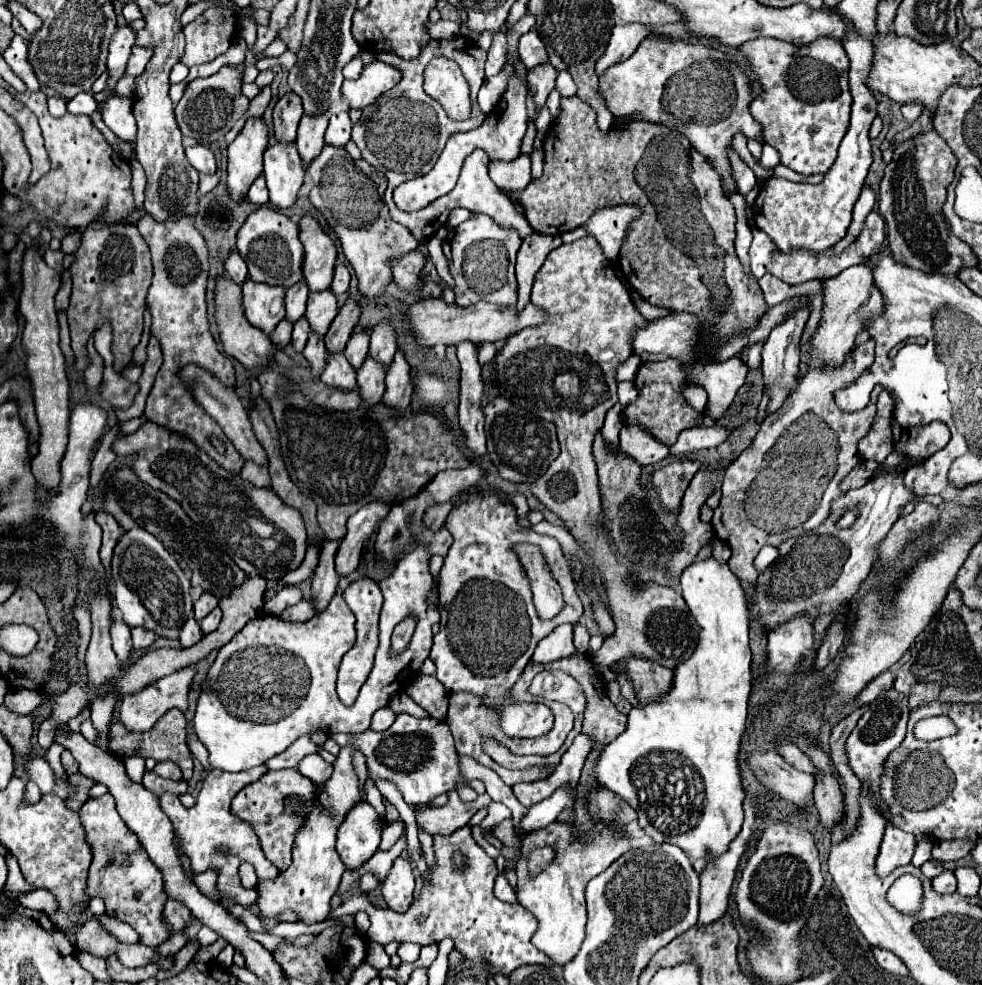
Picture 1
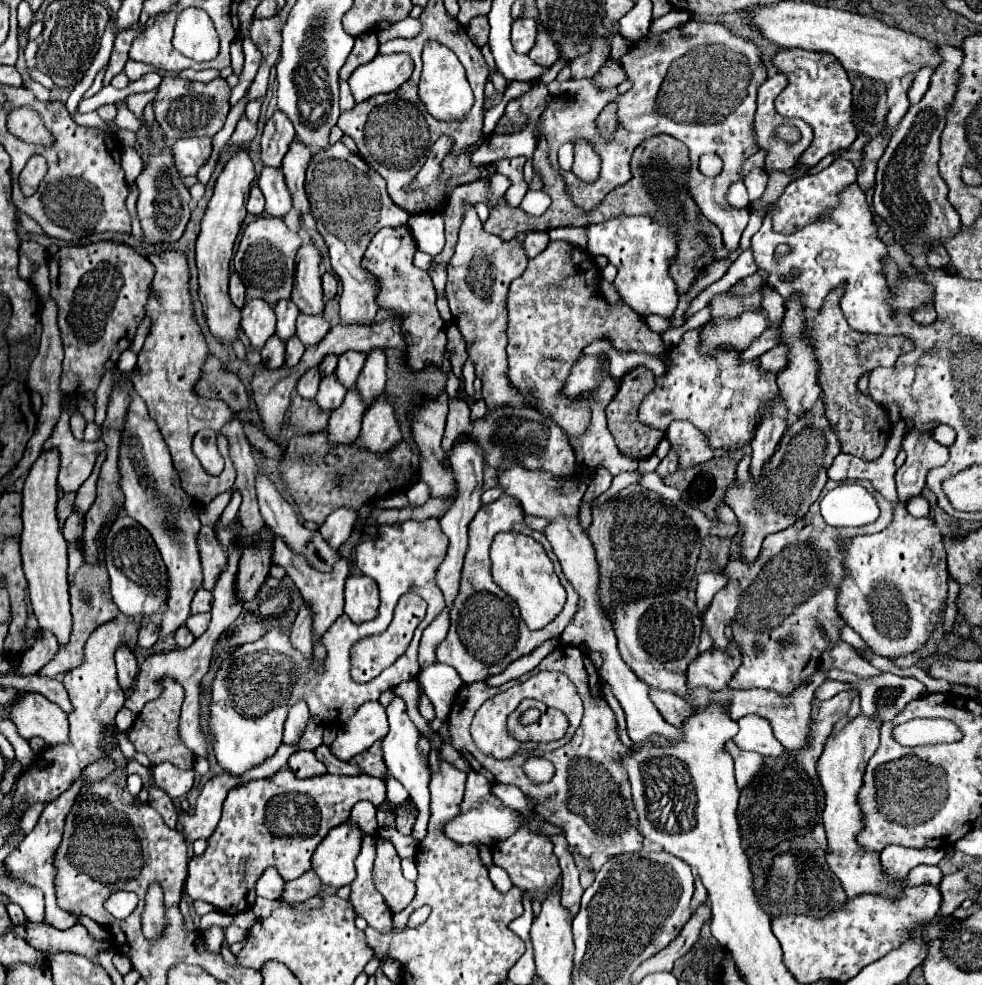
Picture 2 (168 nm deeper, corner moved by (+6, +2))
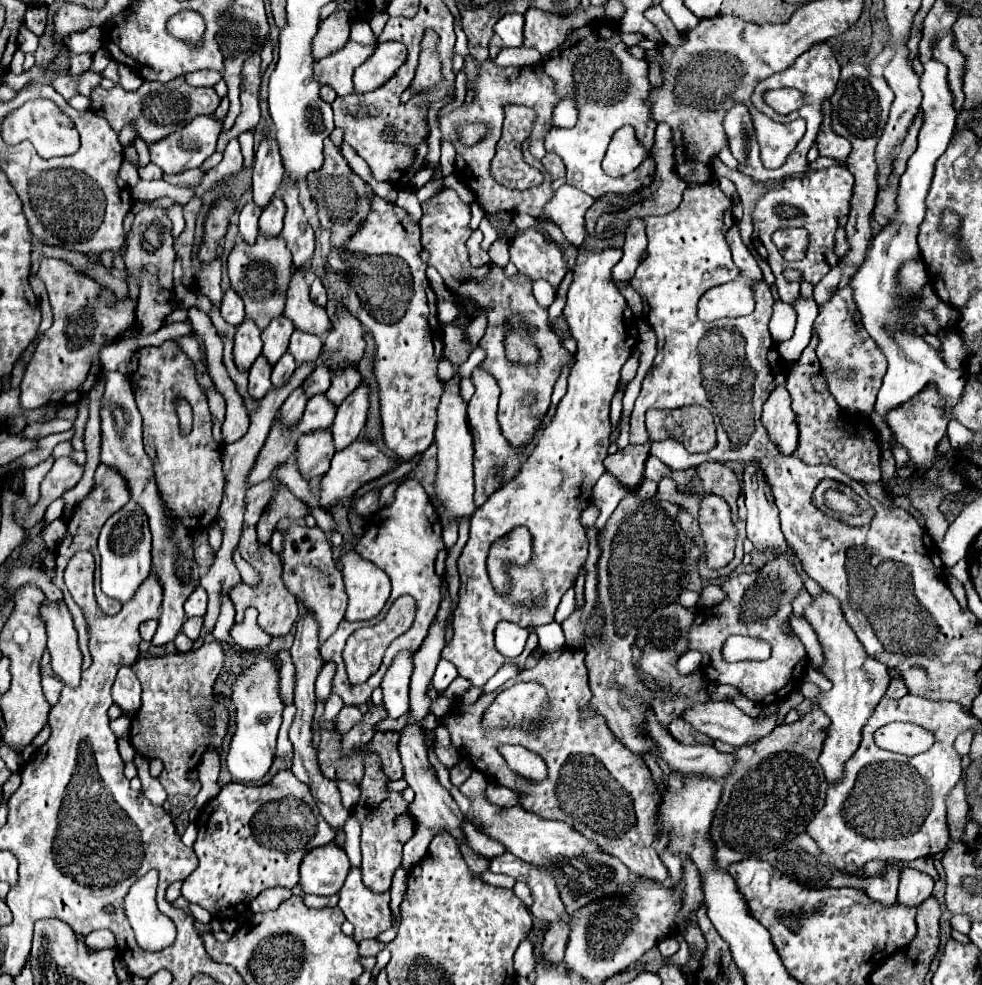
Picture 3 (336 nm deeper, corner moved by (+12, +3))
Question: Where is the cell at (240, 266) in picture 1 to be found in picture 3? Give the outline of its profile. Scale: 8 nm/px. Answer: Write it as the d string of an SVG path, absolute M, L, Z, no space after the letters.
M231 288L225 292L223 306L221 306L221 316L223 316L225 322L231 324L231 326L239 326L239 324L245 320L243 302L241 302L241 298L239 298Z

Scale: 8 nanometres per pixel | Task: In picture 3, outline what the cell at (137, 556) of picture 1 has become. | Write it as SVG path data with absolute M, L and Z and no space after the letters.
M129 500L119 512L115 512L105 522L99 536L99 554L101 590L111 598L127 602L151 570L151 530L143 508L135 500Z

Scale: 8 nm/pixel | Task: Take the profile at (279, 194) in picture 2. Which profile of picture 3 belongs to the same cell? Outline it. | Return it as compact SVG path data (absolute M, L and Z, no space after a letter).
M273 198L269 202L269 208L261 212L259 218L259 230L267 238L275 238L281 234L283 228L283 216L285 216L285 204L281 198Z

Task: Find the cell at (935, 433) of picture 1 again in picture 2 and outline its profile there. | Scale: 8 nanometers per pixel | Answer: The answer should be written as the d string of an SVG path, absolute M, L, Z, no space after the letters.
M937 425L931 435L933 435L933 439L935 439L937 443L941 443L941 445L945 445L945 447L949 447L949 445L955 441L955 431L953 431L951 427L947 427L947 425Z

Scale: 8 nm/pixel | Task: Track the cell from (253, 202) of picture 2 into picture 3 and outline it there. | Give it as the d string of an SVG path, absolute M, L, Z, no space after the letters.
M253 202L245 204L245 208L239 214L239 236L245 244L255 244L257 236L259 236L259 228L257 228L257 220L259 220L261 208L257 208Z

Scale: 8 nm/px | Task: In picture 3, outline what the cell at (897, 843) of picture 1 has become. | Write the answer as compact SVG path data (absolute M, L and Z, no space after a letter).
M889 860L887 862L887 874L883 876L869 876L867 880L843 876L843 874L833 874L827 882L827 886L839 888L839 886L853 886L863 890L871 900L883 904L883 906L893 906L897 904L897 884L899 884L899 862Z

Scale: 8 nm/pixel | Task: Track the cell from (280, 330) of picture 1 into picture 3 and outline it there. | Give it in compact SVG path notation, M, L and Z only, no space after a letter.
M263 356L255 360L255 364L249 370L249 396L253 400L261 400L269 388L271 388L271 366Z

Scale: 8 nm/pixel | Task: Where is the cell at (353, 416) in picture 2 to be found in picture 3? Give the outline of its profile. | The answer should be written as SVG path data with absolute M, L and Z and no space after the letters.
M319 430L297 438L297 450L293 456L305 480L311 480L313 476L323 476L329 470L331 458L335 454L329 434L329 430Z

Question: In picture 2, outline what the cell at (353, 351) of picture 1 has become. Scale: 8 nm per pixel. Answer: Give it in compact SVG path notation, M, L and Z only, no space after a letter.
M347 351L343 355L339 355L339 365L335 369L335 375L339 377L339 381L349 389L355 385L359 371L365 363L365 353L355 353L355 351Z

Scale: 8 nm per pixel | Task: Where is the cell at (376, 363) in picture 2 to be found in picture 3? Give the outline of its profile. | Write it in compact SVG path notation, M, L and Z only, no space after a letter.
M361 384L337 410L335 422L331 426L333 434L333 446L335 450L347 448L353 440L357 440L359 432L365 426L367 420L367 408L369 408L369 388Z

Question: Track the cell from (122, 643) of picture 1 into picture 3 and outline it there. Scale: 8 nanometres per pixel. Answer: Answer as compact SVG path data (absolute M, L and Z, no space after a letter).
M123 666L117 672L117 678L111 688L111 696L113 702L121 708L123 716L131 718L137 712L137 708L141 706L141 684L131 668Z

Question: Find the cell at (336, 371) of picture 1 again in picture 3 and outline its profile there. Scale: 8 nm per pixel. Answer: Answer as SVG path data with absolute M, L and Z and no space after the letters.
M317 394L307 400L303 418L297 424L297 432L309 434L317 430L329 430L333 424L333 416L335 416L333 404L323 394Z

